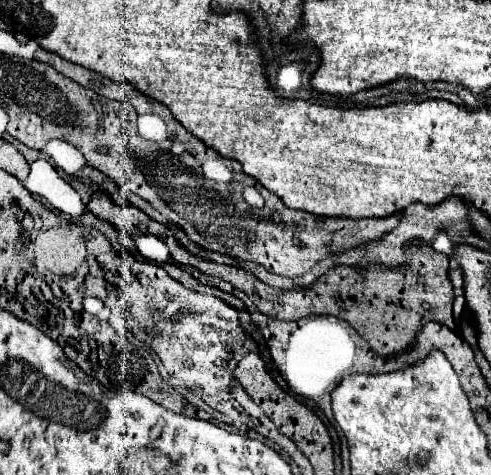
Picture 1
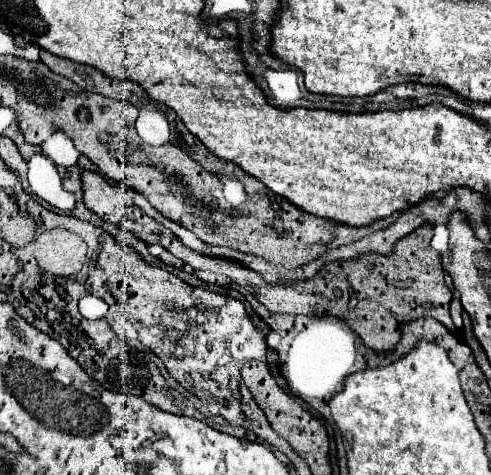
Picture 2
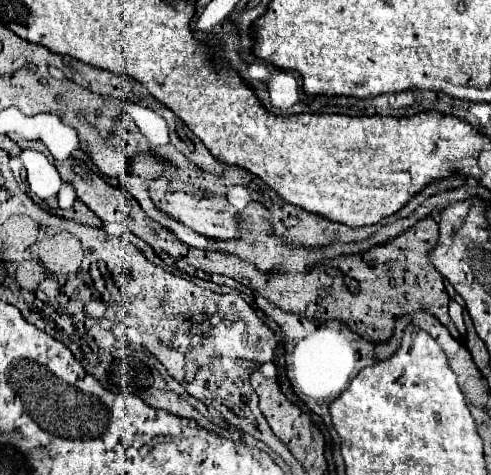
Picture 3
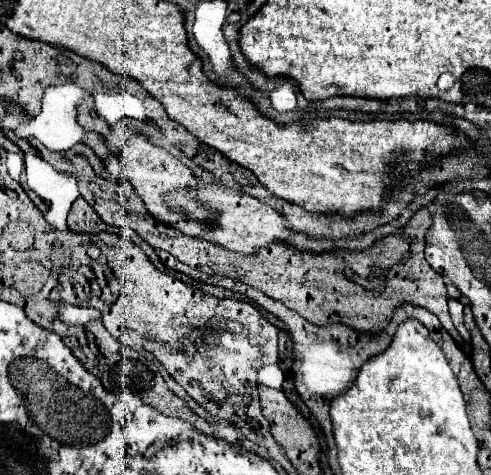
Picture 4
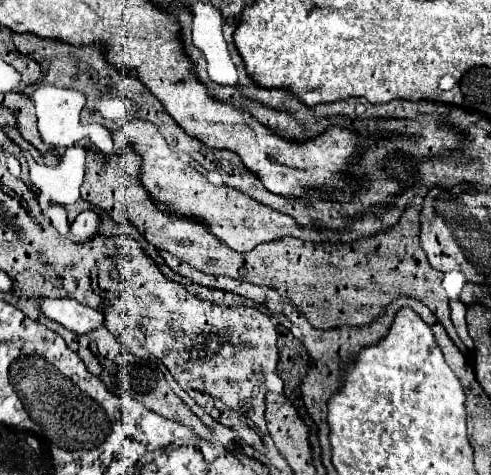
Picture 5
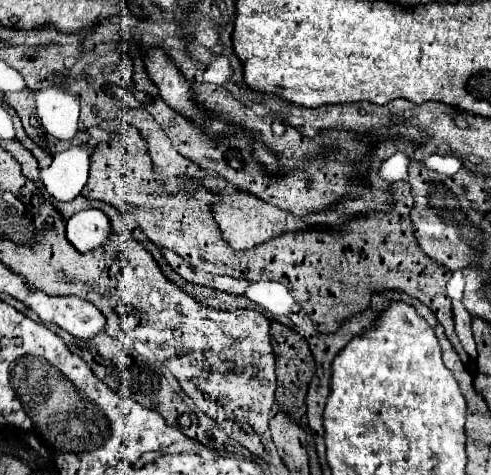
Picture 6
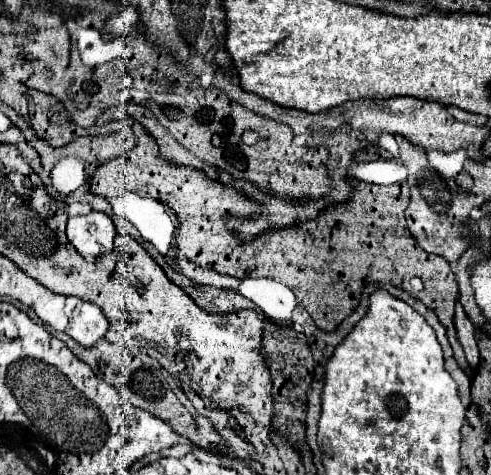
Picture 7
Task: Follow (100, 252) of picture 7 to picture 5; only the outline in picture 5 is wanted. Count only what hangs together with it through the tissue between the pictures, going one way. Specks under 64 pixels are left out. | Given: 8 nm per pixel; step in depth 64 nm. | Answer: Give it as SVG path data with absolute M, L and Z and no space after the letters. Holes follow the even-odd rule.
M84 210L76 216L76 220L70 224L72 240L78 244L90 242L100 234L100 216L94 210Z

